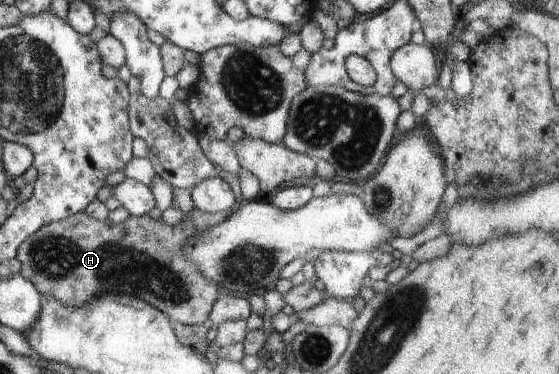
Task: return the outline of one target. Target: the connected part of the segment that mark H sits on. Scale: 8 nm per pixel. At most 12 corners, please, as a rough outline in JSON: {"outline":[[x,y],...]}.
{"outline":[[85,211],[20,246],[20,275],[80,308],[126,294],[200,325],[218,284],[182,256],[198,232]]}

